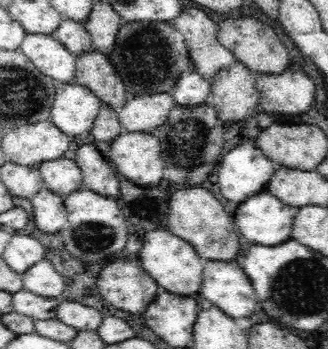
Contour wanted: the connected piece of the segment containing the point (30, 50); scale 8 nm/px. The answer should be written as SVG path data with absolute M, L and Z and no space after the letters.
M32 31L24 36L20 49L43 75L53 78L56 84L74 81L75 59L77 56L72 54L53 35L34 34Z

